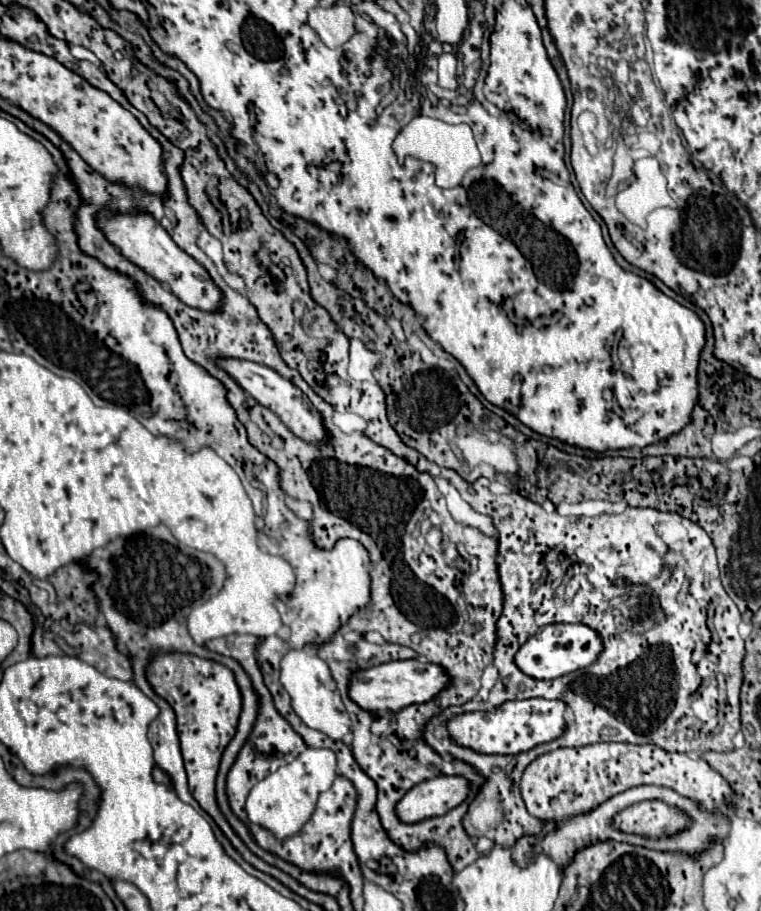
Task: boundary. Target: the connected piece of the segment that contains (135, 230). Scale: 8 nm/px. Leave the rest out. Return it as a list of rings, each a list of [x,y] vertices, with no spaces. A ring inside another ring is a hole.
[[[99,211],[99,227],[103,227],[103,235],[115,243],[121,255],[147,271],[147,275],[153,279],[159,279],[159,283],[165,283],[171,293],[189,307],[203,311],[215,311],[219,307],[221,293],[215,283],[211,283],[209,273],[185,251],[179,251],[179,247],[175,247],[175,241],[167,235],[167,231],[163,231],[163,227],[159,227],[159,223],[155,223],[155,219],[151,219],[151,215],[115,215],[109,211]]]

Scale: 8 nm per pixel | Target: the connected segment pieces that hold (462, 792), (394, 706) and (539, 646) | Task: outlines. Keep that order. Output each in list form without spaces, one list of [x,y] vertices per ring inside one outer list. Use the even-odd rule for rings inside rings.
[[[439,775],[435,779],[415,785],[397,803],[395,811],[403,823],[417,823],[435,815],[445,815],[465,801],[469,783],[463,777]]]
[[[419,659],[389,661],[365,671],[357,671],[349,679],[349,697],[365,711],[399,711],[413,703],[425,703],[433,699],[441,689],[449,685],[449,677],[441,667],[433,663],[421,663]]]
[[[555,623],[555,625],[545,625],[529,637],[521,649],[515,655],[515,665],[529,677],[539,679],[539,681],[549,681],[561,675],[567,675],[571,671],[589,667],[597,655],[601,653],[601,637],[589,629],[587,625],[569,625],[569,623]]]

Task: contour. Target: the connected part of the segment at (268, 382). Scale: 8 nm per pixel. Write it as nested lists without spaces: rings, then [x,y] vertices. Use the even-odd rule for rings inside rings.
[[[215,359],[215,363],[219,363],[219,367],[223,367],[223,371],[227,371],[247,395],[251,395],[263,407],[269,407],[273,413],[277,413],[279,419],[297,437],[301,437],[301,439],[305,439],[309,443],[319,443],[319,441],[325,439],[325,427],[323,427],[319,411],[311,405],[311,401],[305,395],[301,395],[301,391],[291,381],[283,379],[279,373],[275,373],[273,369],[269,369],[265,365],[245,361],[245,359]]]

